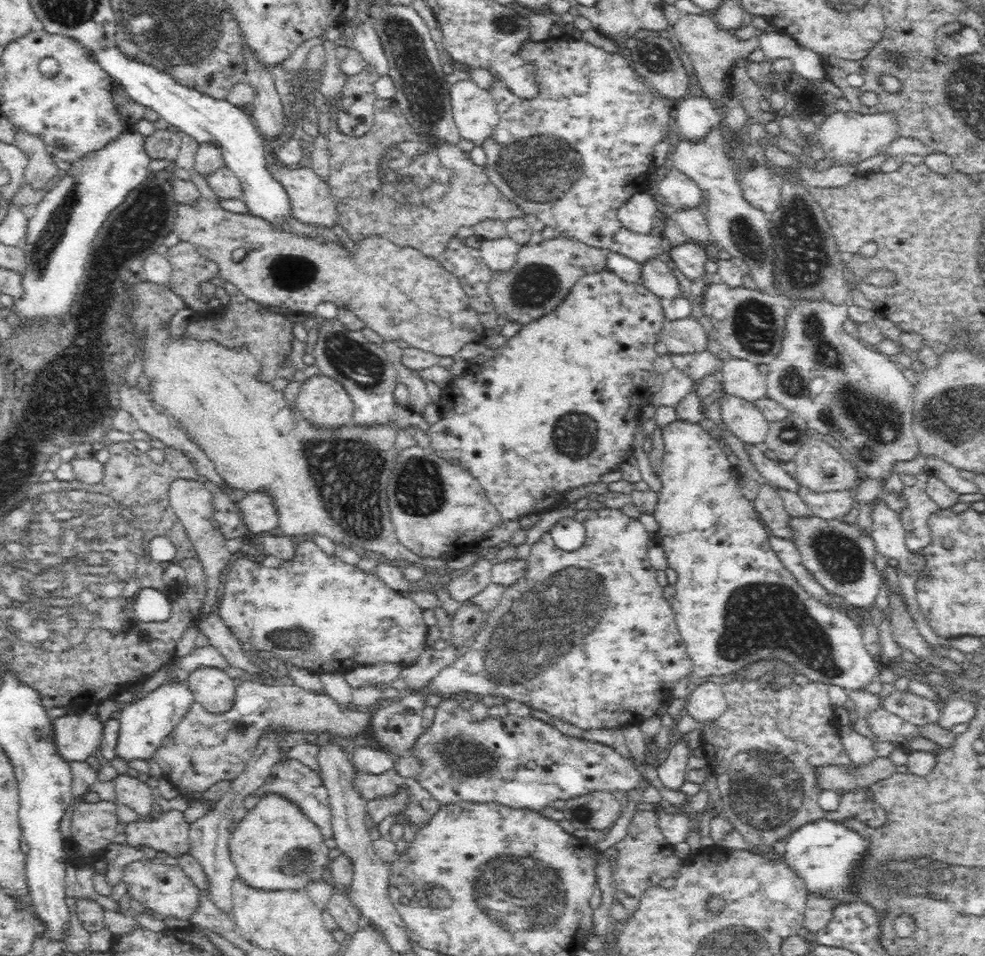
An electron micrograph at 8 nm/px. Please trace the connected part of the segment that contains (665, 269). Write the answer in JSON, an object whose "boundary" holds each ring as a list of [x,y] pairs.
{"boundary":[[[656,258],[644,263],[644,287],[659,296],[664,302],[682,295],[677,279],[671,274],[665,258]]]}

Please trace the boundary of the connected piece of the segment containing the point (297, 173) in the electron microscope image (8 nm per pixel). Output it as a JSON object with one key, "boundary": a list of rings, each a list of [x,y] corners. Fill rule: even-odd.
{"boundary":[[[272,161],[268,162],[266,169],[268,169],[272,178],[284,187],[286,195],[288,195],[288,201],[290,201],[290,217],[306,224],[327,228],[332,228],[338,224],[336,204],[329,185],[322,181],[312,169],[286,165],[276,166]]]}

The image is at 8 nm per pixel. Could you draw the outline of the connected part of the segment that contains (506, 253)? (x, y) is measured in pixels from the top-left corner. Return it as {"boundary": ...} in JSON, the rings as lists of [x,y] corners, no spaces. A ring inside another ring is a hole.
{"boundary":[[[510,237],[481,239],[480,252],[492,272],[506,272],[515,265],[521,245]]]}

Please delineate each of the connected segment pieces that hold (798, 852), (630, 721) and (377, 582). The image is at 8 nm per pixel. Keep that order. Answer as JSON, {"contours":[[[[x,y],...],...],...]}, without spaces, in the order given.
{"contours":[[[[816,820],[800,826],[794,834],[787,837],[784,862],[804,879],[808,892],[822,893],[845,899],[846,873],[859,854],[865,851],[867,842],[842,823],[831,820]]],[[[600,507],[598,509],[578,509],[573,518],[580,521],[584,525],[586,540],[584,541],[584,544],[576,550],[568,551],[558,547],[558,545],[556,545],[556,541],[554,541],[554,537],[552,537],[551,535],[551,531],[544,532],[535,543],[531,544],[531,553],[525,560],[525,575],[522,576],[520,580],[517,580],[517,582],[514,583],[512,587],[509,586],[505,588],[504,594],[502,594],[501,602],[498,604],[498,607],[494,608],[488,613],[487,617],[485,617],[484,619],[484,626],[482,626],[482,628],[478,630],[478,632],[473,636],[473,640],[468,643],[469,648],[466,648],[466,654],[458,658],[457,660],[454,660],[454,662],[450,664],[450,666],[443,668],[438,676],[430,681],[428,685],[422,690],[417,690],[416,692],[405,692],[403,693],[402,699],[398,700],[398,702],[393,702],[387,707],[373,710],[369,716],[369,725],[367,726],[367,729],[361,734],[362,740],[365,740],[366,744],[368,744],[370,747],[374,747],[375,749],[383,751],[394,761],[400,761],[403,757],[413,752],[416,742],[424,735],[422,731],[424,730],[426,722],[422,718],[422,709],[424,708],[424,706],[426,706],[426,703],[434,702],[435,700],[439,700],[441,698],[457,698],[461,700],[476,701],[482,700],[482,697],[485,696],[494,696],[494,700],[502,700],[502,704],[526,704],[529,708],[534,708],[534,710],[543,710],[544,712],[546,712],[546,714],[550,714],[552,718],[558,718],[558,720],[568,722],[568,724],[572,724],[572,726],[578,726],[580,730],[602,730],[602,728],[616,728],[618,724],[640,726],[640,724],[645,719],[648,719],[649,717],[660,713],[671,700],[671,691],[673,690],[673,687],[676,685],[678,680],[682,680],[682,678],[686,678],[686,676],[688,676],[689,678],[693,677],[692,673],[694,670],[694,665],[691,663],[690,658],[687,656],[686,646],[683,644],[683,640],[679,635],[679,631],[673,616],[673,611],[669,606],[669,600],[664,600],[664,598],[662,598],[662,584],[658,583],[658,580],[656,580],[657,570],[652,567],[652,564],[648,559],[648,547],[652,546],[652,544],[650,543],[650,541],[653,539],[652,533],[646,531],[646,528],[644,527],[644,525],[642,525],[642,523],[640,523],[638,518],[631,518],[630,516],[622,513],[622,511],[620,510],[614,510],[614,512],[618,512],[620,516],[612,516],[612,508],[608,507]]],[[[302,540],[298,544],[294,544],[294,554],[288,559],[284,559],[277,567],[266,567],[263,562],[256,562],[251,554],[242,554],[237,559],[233,560],[228,566],[226,574],[226,582],[224,584],[224,593],[220,598],[218,606],[219,618],[228,626],[228,629],[233,632],[239,641],[250,643],[253,650],[265,651],[278,656],[278,660],[285,664],[292,664],[296,668],[309,670],[312,673],[317,673],[319,676],[323,673],[342,673],[352,672],[355,668],[362,666],[374,666],[374,664],[414,664],[422,657],[422,654],[428,649],[426,636],[428,636],[428,624],[424,622],[424,610],[410,598],[404,594],[398,594],[397,590],[393,590],[380,580],[380,576],[373,570],[366,572],[356,565],[348,564],[340,558],[340,553],[326,554],[316,542],[312,540]]]]}

